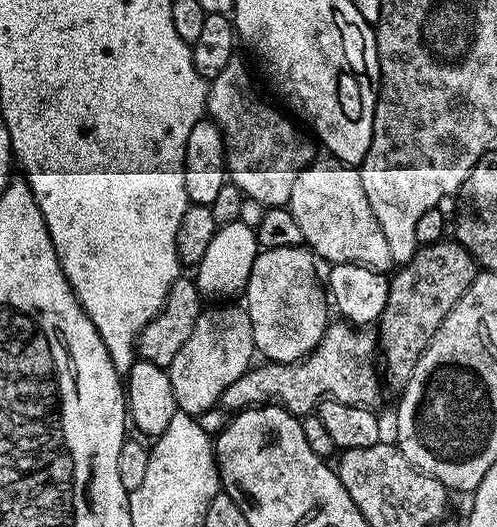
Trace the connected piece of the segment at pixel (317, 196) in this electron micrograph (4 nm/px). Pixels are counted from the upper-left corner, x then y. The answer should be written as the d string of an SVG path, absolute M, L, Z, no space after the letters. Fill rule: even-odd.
M309 163L298 175L298 179L294 179L294 191L290 191L290 199L286 206L294 215L298 227L302 227L304 245L321 262L328 261L327 263L332 265L354 263L387 274L394 265L390 246L386 243L386 235L382 233L382 227L378 225L378 219L374 215L374 207L370 207L370 199L366 199L366 190L362 188L359 168L339 163L316 164Z

